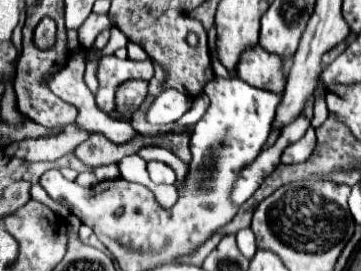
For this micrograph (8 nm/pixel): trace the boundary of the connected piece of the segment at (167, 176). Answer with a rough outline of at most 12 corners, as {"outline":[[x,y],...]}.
{"outline":[[159,161],[147,163],[149,178],[157,184],[177,180],[171,166]]}

